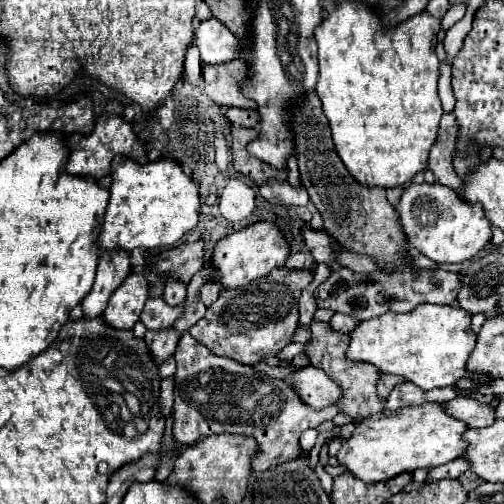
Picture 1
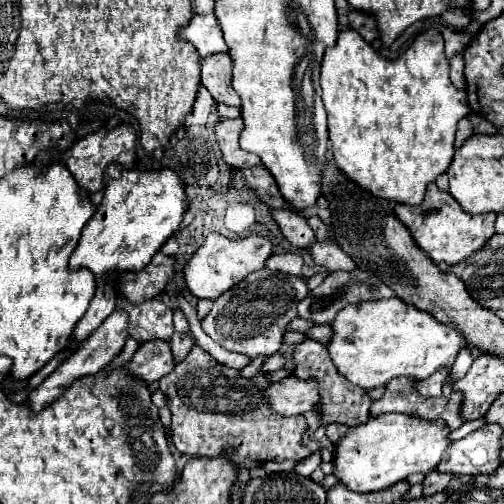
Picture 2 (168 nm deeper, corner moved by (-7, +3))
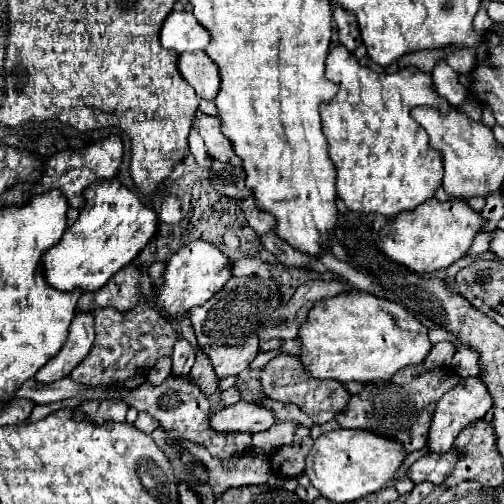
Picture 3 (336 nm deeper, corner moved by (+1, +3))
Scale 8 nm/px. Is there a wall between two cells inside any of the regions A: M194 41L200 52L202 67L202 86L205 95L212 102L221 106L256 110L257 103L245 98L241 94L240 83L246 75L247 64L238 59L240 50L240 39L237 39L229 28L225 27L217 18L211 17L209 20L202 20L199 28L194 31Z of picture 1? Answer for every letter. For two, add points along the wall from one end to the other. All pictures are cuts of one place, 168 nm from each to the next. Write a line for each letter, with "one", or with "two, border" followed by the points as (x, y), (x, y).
A: two, border (237, 59), (233, 58), (223, 63), (204, 64)

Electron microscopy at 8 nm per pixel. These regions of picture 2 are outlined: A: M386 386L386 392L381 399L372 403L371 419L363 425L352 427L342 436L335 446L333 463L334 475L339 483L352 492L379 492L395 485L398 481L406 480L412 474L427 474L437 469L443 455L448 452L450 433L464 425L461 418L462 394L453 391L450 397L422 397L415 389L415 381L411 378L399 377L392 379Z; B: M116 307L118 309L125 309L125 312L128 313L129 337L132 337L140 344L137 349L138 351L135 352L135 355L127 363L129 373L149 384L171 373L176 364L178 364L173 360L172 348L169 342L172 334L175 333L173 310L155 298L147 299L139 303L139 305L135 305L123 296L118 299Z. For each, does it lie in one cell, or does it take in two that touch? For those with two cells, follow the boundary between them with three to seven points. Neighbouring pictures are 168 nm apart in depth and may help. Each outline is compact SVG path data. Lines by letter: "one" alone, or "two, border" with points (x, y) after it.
A: two, border (371, 416), (388, 411), (403, 412), (427, 419), (441, 419), (451, 430)
B: two, border (168, 342), (161, 339), (149, 339), (140, 344)

